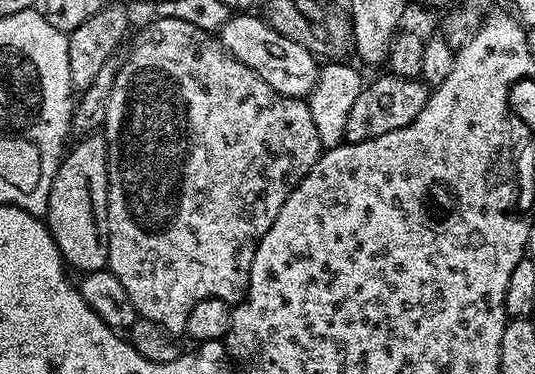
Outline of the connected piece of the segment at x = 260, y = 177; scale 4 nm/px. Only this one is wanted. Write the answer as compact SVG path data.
M155 18L152 21L152 24L145 25L136 34L135 41L132 42L131 49L127 52L127 60L125 56L125 59L120 63L119 73L113 82L113 94L109 94L109 110L105 110L105 122L101 129L101 135L107 140L107 233L109 234L107 268L115 275L117 282L121 282L121 286L125 286L129 299L133 301L136 313L142 319L149 322L157 322L157 326L161 326L166 332L179 338L186 333L187 323L189 322L189 310L193 310L193 306L197 306L197 302L201 302L205 298L217 298L218 300L225 301L226 304L234 306L246 301L249 274L253 266L253 258L257 254L259 241L263 239L263 235L269 230L269 226L273 226L277 214L281 214L281 206L287 201L292 190L307 177L309 170L313 170L313 166L318 162L321 153L324 151L324 146L317 138L317 126L313 126L313 114L309 114L309 106L306 99L298 96L277 94L277 90L273 90L273 86L269 86L269 82L265 82L265 78L257 78L257 74L253 74L253 70L249 70L249 66L237 62L237 58L233 58L233 54L229 54L224 50L223 45L219 43L218 39L208 29L192 26L189 22L181 22L181 18Z

